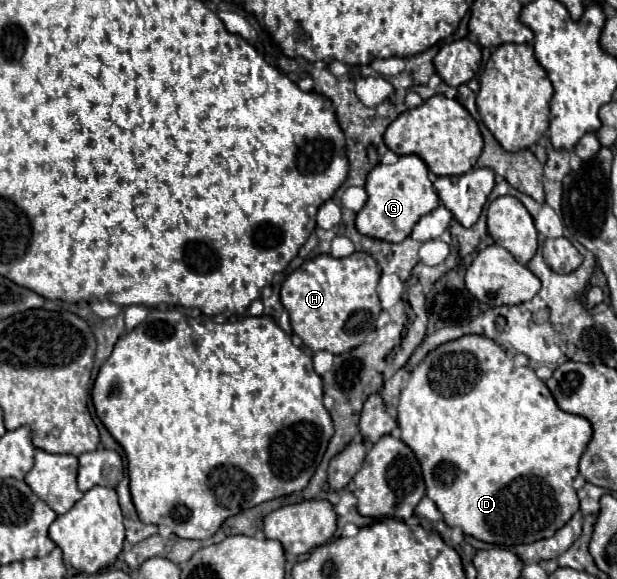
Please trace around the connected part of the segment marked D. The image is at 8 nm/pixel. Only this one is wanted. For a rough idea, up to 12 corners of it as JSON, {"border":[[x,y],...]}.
{"border":[[492,339],[400,393],[448,527],[512,547],[578,511],[592,425]]}

